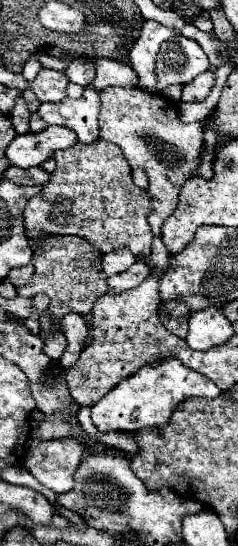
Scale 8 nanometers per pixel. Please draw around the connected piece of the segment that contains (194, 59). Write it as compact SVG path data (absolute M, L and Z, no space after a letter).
M176 35L162 43L156 57L156 73L160 89L170 85L188 85L200 73L210 69L204 49L184 35Z

